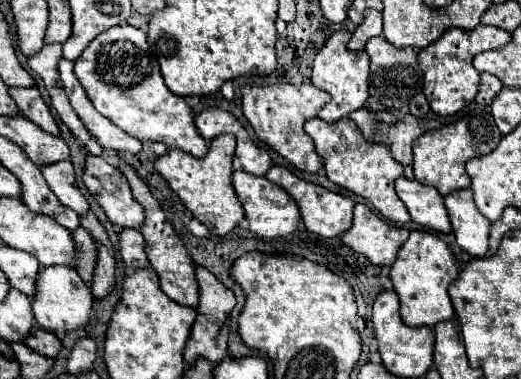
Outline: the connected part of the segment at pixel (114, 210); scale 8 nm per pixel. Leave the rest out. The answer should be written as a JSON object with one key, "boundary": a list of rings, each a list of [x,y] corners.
{"boundary":[[[88,155],[84,183],[106,211],[110,223],[122,229],[138,229],[144,223],[144,207],[132,197],[132,189],[120,169],[108,165],[100,157]]]}

